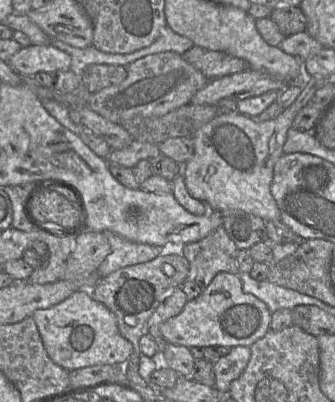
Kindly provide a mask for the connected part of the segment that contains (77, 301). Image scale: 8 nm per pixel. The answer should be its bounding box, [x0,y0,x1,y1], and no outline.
[32,290,133,371]

